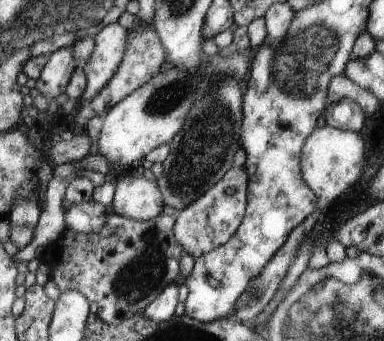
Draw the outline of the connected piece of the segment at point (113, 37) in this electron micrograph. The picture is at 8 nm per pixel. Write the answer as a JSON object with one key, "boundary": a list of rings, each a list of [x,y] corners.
{"boundary":[[[116,21],[95,32],[92,52],[82,66],[86,84],[81,100],[96,95],[104,83],[111,79],[112,73],[116,72],[117,64],[124,54],[127,34],[127,30]]]}

